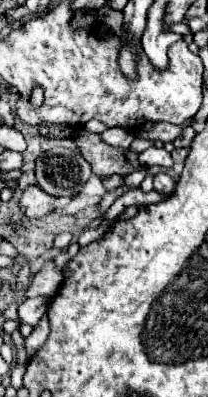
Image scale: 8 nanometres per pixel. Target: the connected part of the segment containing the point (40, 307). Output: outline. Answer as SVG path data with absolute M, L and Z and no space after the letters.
M40 297L34 299L26 299L20 307L18 307L18 319L24 325L36 325L40 321L40 317L46 313L46 305Z

